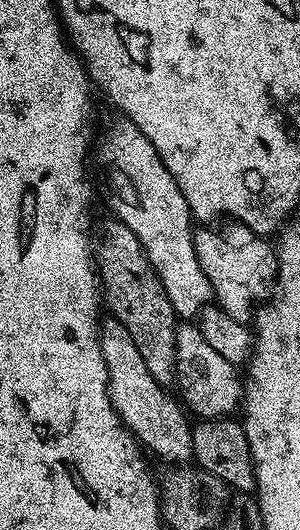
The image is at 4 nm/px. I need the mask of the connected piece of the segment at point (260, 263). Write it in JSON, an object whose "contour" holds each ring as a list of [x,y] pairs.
{"contour":[[[228,221],[220,226],[224,225],[225,227],[220,227],[217,231],[200,229],[204,231],[195,232],[198,261],[210,281],[215,302],[219,307],[230,313],[234,321],[251,324],[254,319],[254,308],[269,298],[268,290],[271,287],[273,290],[277,282],[280,270],[278,251],[273,244],[272,247],[268,244],[271,242],[265,236],[256,235],[241,223]]]}

